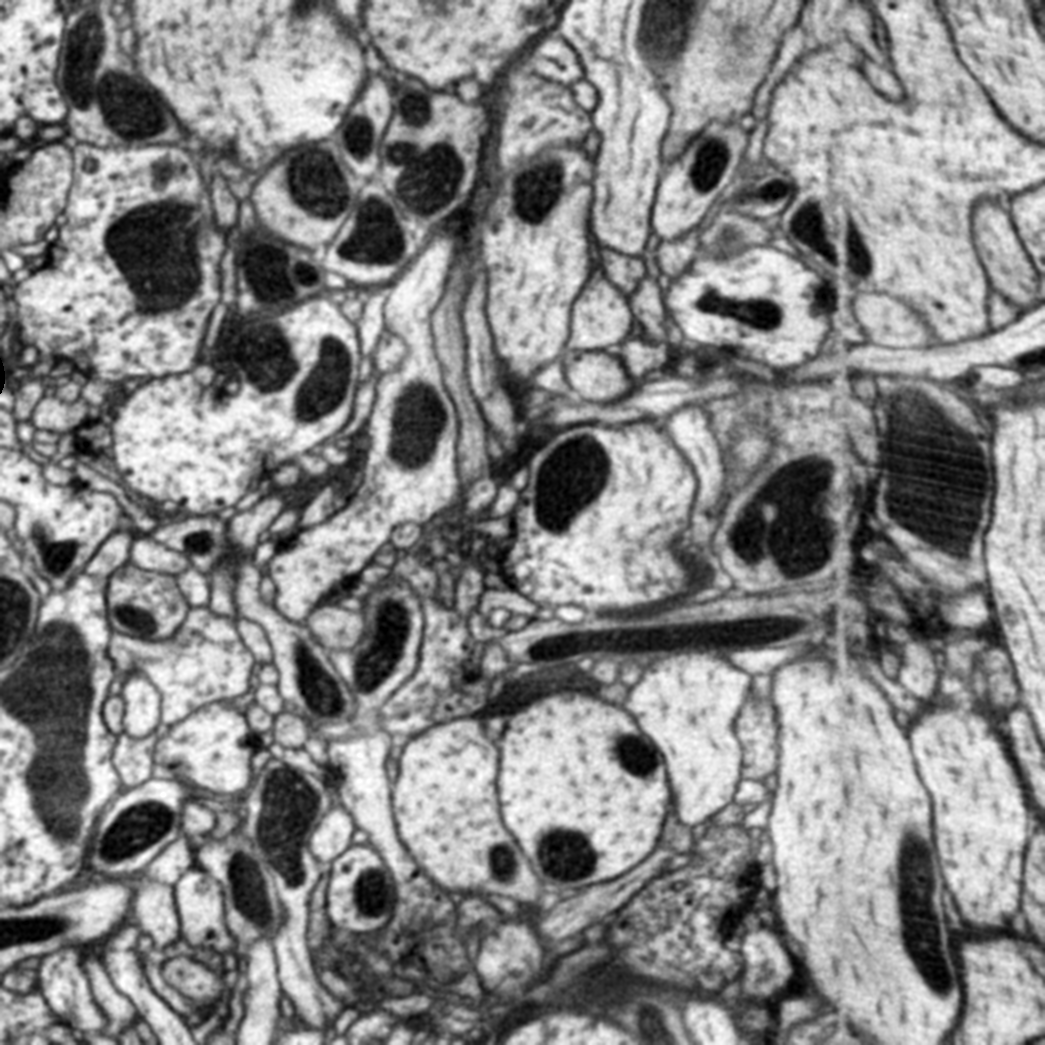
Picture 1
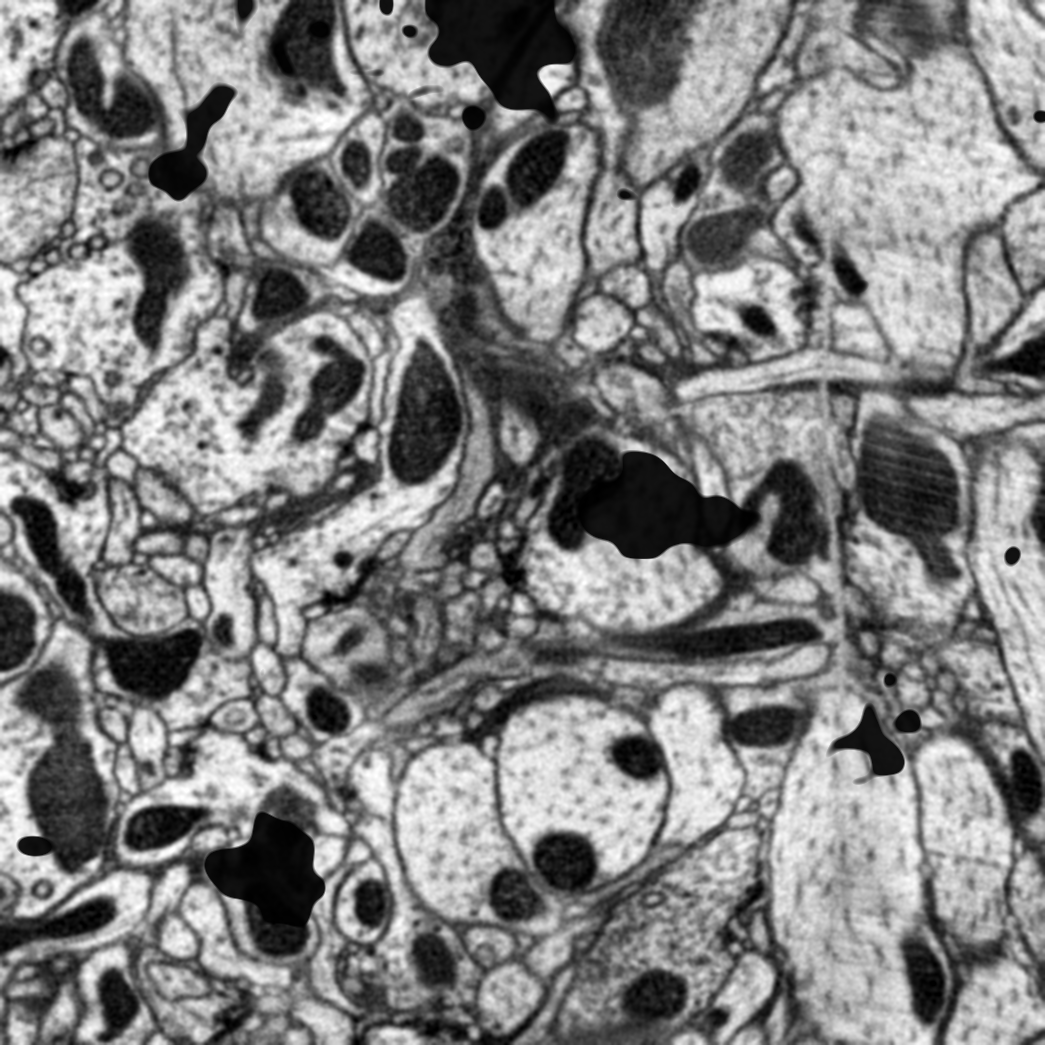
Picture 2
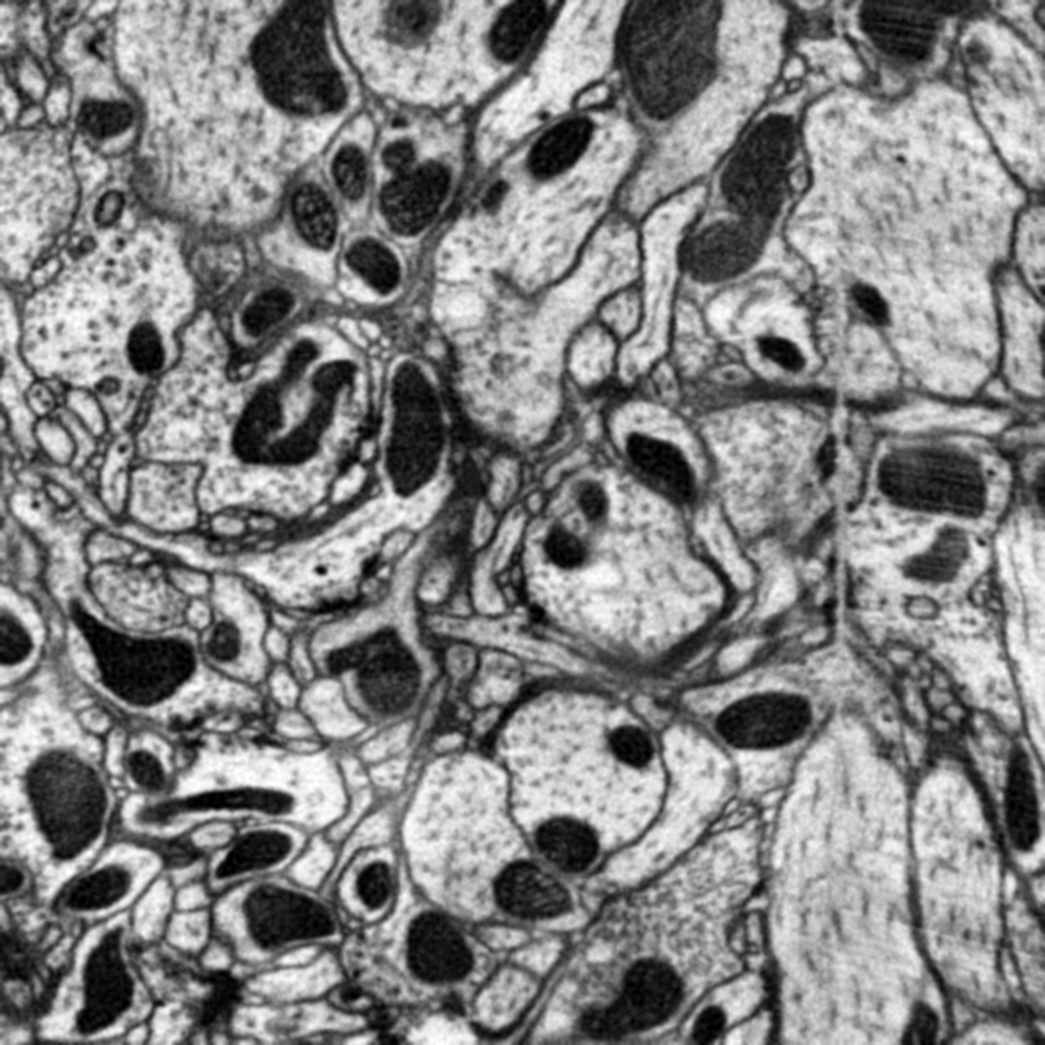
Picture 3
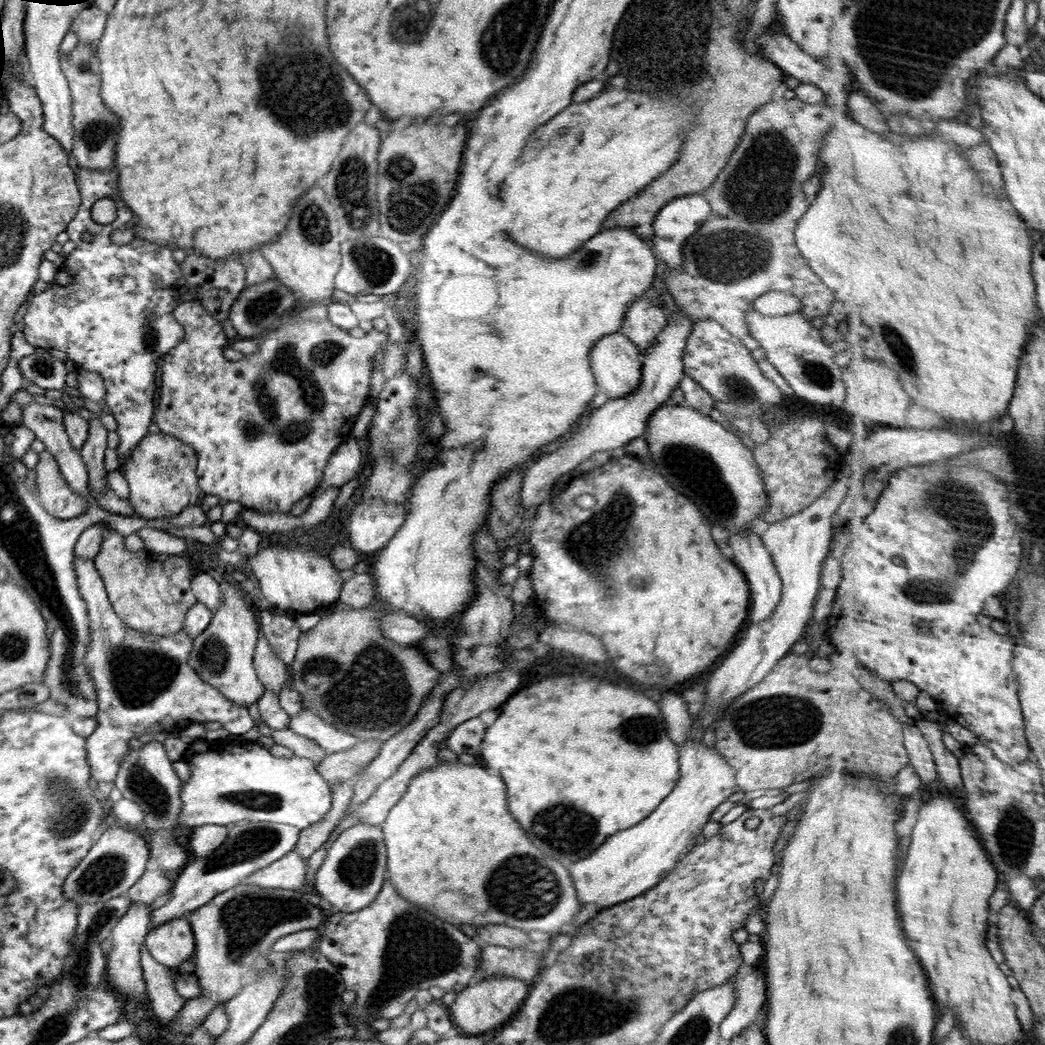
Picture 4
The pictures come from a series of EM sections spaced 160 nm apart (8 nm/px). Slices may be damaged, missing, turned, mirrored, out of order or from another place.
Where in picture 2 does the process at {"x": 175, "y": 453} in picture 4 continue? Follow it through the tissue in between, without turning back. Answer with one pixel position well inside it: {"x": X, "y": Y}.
{"x": 155, "y": 495}

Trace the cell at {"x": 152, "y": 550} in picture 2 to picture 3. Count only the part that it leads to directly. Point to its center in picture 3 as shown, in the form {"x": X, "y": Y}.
{"x": 101, "y": 547}

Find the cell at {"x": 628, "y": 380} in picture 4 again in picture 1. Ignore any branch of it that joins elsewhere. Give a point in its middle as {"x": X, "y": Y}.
{"x": 601, "y": 316}

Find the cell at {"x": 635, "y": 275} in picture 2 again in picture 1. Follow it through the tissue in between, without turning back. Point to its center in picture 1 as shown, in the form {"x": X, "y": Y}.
{"x": 626, "y": 272}

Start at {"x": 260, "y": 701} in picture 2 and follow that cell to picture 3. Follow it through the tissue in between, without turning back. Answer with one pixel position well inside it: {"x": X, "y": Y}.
{"x": 292, "y": 724}

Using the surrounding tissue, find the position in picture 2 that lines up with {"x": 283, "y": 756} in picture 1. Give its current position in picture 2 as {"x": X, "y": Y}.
{"x": 284, "y": 762}

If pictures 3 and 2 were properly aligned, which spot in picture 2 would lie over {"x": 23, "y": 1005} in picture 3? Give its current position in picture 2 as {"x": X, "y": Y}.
{"x": 33, "y": 1024}

